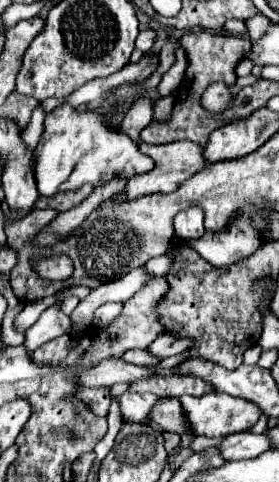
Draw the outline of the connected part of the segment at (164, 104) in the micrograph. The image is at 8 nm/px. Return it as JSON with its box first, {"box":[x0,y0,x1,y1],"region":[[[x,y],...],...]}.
{"box":[152,97,174,123],"region":[[[164,97],[160,99],[158,103],[152,105],[152,111],[154,111],[154,121],[162,121],[162,123],[168,123],[168,117],[172,113],[172,107],[174,107],[174,97]]]}

